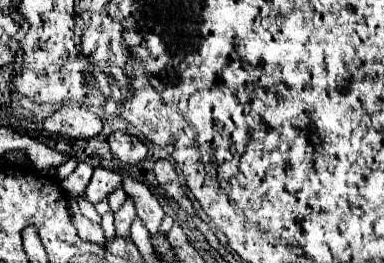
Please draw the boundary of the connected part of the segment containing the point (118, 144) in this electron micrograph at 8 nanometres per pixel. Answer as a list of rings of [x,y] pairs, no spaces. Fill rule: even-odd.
[[[110,133],[108,147],[110,147],[110,153],[118,161],[128,163],[128,165],[144,161],[146,151],[148,151],[140,139],[136,139],[134,135],[128,135],[128,133]]]

